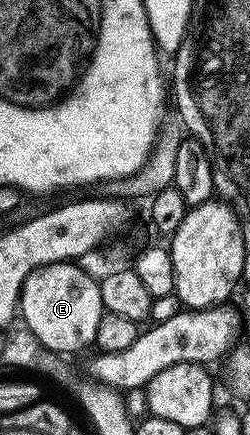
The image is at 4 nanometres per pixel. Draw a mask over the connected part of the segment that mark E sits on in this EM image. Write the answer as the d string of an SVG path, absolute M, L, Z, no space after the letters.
M61 261L55 265L41 265L38 269L33 269L33 271L28 275L28 279L22 284L22 296L20 298L20 317L26 320L24 323L25 328L29 330L32 335L39 340L39 343L46 348L50 348L52 352L59 355L67 355L66 353L74 353L77 349L82 349L85 345L88 347L94 345L94 340L96 339L96 327L100 327L100 319L104 312L102 307L102 300L100 299L100 287L98 286L98 281L95 278L90 278L84 270L81 269L81 264L71 263L68 261Z

